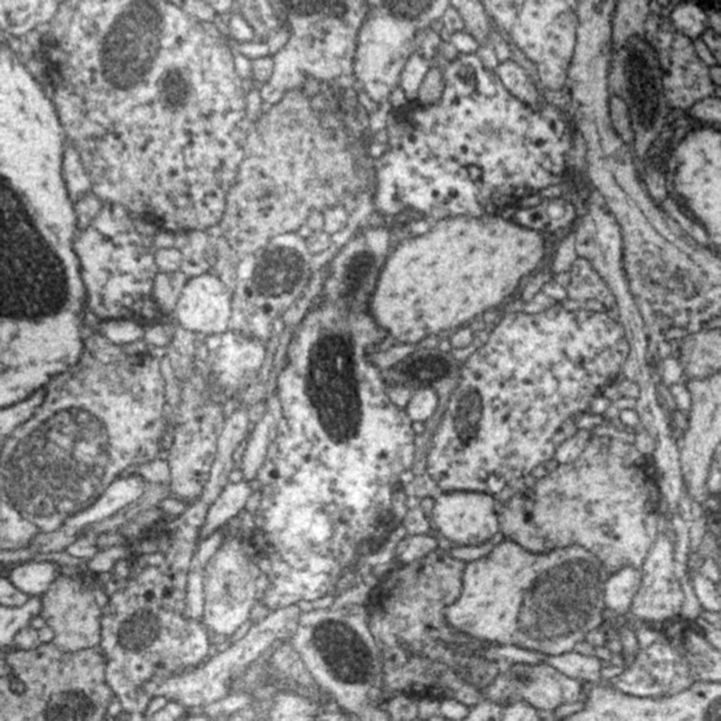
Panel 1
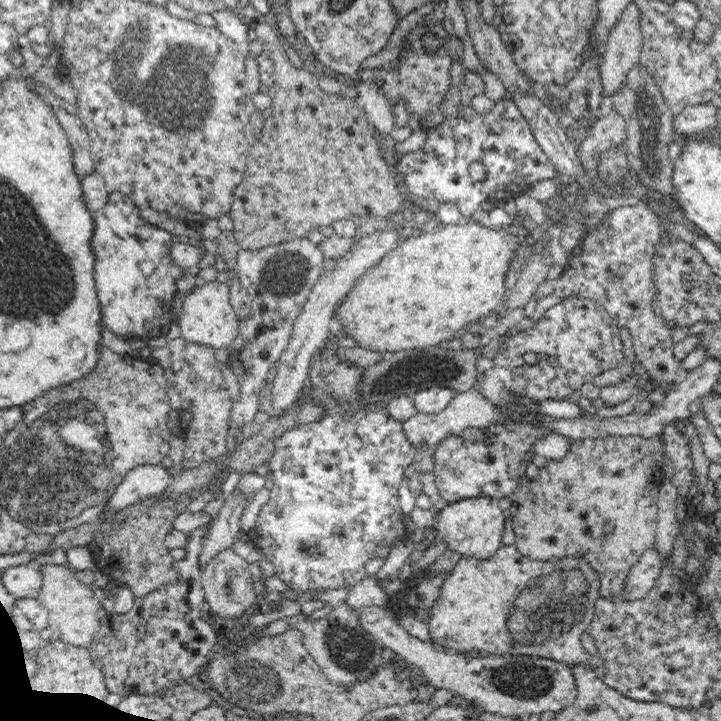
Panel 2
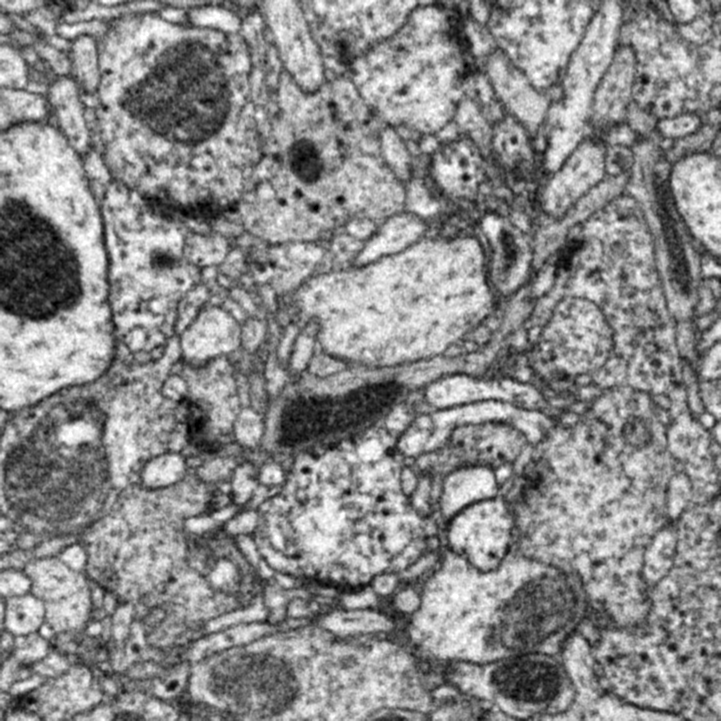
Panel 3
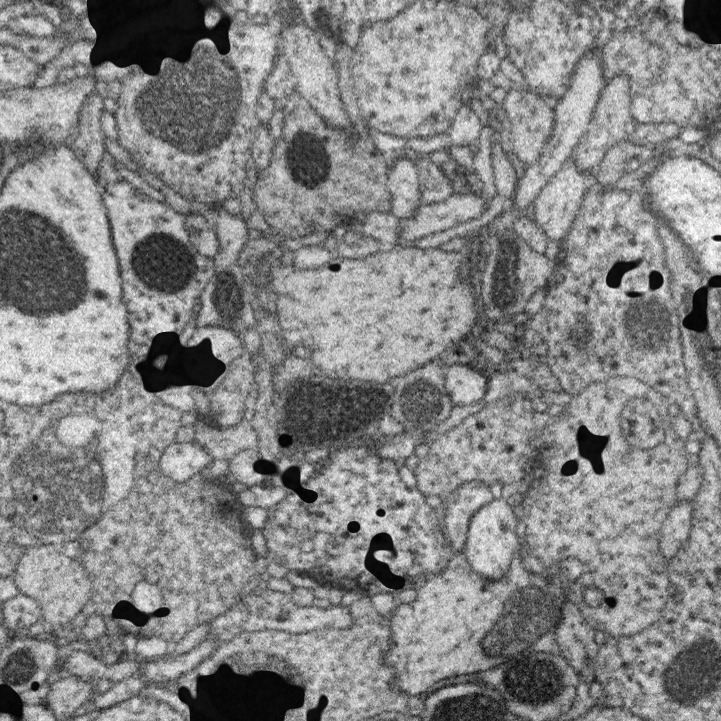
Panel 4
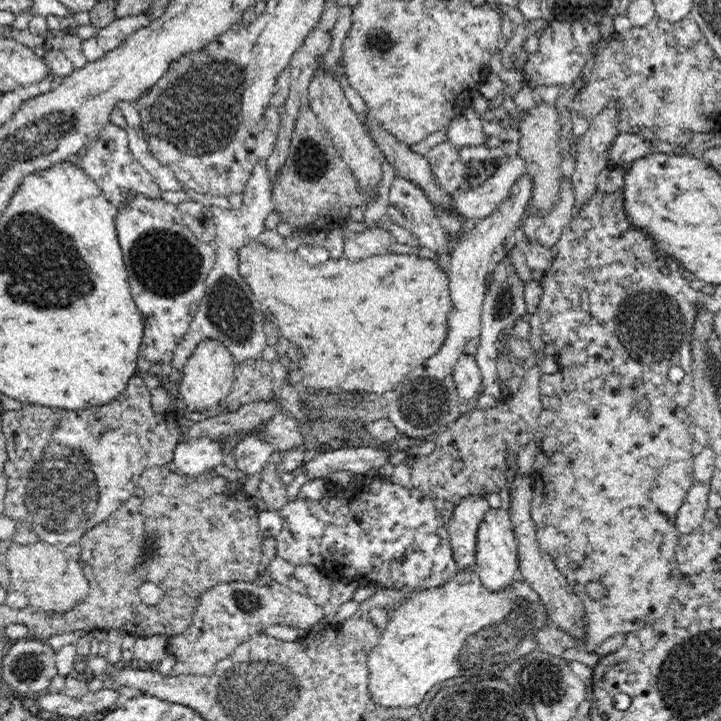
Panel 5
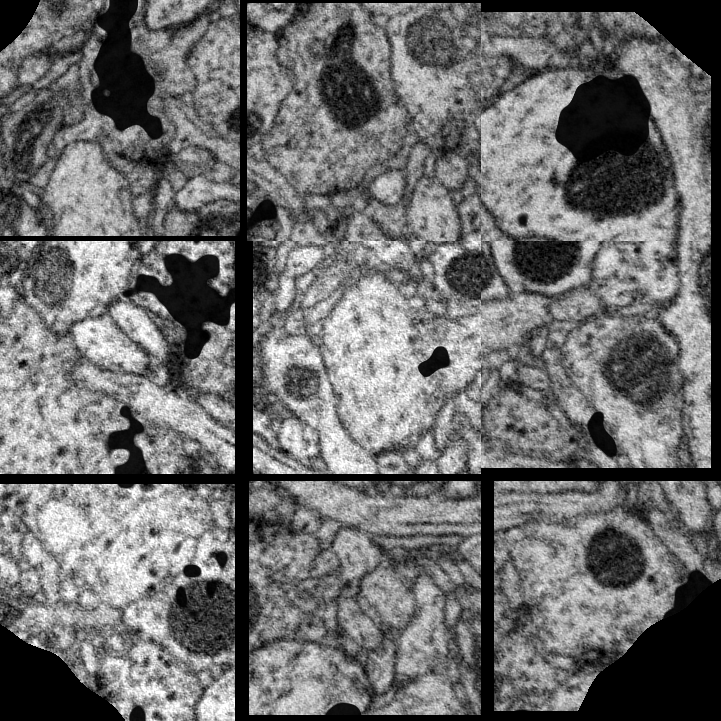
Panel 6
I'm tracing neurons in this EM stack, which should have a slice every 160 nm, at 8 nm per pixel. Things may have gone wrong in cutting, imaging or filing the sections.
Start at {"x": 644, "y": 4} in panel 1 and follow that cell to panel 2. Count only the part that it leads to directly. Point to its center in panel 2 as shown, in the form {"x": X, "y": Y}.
{"x": 623, "y": 51}

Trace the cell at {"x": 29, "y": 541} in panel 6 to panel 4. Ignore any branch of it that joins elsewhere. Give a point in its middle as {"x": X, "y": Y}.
{"x": 677, "y": 527}

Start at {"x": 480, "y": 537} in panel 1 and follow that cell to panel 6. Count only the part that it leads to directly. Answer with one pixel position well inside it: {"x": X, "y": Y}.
{"x": 99, "y": 341}

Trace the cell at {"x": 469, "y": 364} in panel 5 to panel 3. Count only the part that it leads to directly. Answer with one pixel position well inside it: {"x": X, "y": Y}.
{"x": 457, "y": 389}

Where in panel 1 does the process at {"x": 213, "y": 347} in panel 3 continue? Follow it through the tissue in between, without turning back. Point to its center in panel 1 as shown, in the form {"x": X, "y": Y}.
{"x": 205, "y": 307}

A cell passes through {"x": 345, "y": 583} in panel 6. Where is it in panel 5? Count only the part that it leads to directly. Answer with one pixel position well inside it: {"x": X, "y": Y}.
{"x": 548, "y": 230}

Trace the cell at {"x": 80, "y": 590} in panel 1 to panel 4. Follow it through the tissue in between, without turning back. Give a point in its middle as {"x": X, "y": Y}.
{"x": 63, "y": 587}

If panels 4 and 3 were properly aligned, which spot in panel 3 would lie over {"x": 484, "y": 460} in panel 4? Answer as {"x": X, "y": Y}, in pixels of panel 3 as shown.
{"x": 484, "y": 460}

